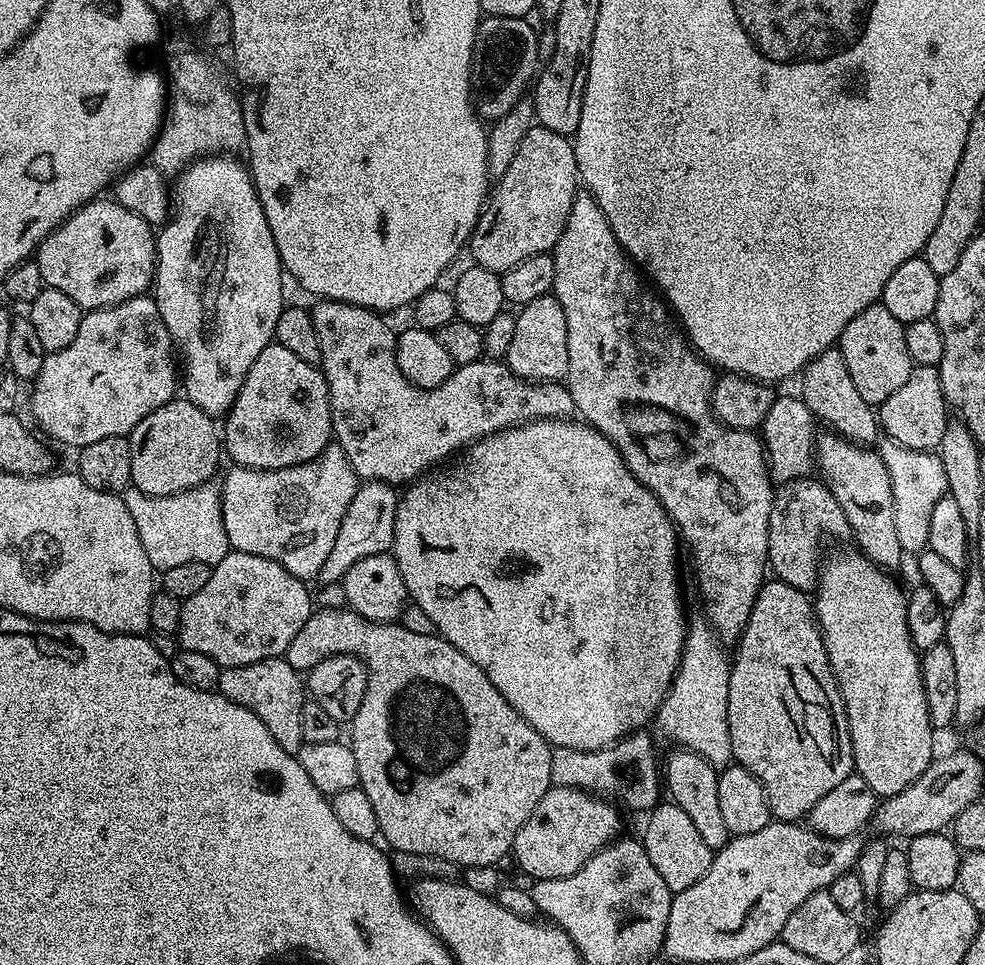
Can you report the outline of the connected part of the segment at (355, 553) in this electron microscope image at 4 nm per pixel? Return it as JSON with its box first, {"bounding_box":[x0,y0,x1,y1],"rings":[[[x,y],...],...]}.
{"bounding_box":[314,480,400,588],"rings":[[[366,480],[357,487],[350,506],[346,506],[346,514],[342,514],[342,526],[338,526],[338,538],[334,538],[334,546],[326,562],[322,562],[322,570],[314,577],[320,588],[343,581],[346,570],[354,566],[354,562],[362,562],[370,554],[382,554],[392,551],[394,542],[394,518],[398,510],[400,496],[397,489],[381,480]]]}

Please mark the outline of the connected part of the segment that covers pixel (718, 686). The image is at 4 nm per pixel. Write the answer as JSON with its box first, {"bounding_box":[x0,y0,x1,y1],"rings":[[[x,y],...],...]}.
{"bounding_box":[654,618,733,770],"rings":[[[697,618],[693,624],[691,621],[684,634],[680,665],[654,717],[654,725],[666,739],[706,758],[717,770],[733,763],[728,725],[728,687],[732,670],[729,653],[727,656],[724,651],[725,645],[707,620]]]}

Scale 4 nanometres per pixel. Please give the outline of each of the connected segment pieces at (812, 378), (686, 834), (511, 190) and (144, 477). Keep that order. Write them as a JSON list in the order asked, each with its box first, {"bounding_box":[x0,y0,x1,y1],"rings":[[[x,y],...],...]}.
[{"bounding_box":[798,346,882,446],"rings":[[[833,346],[822,350],[822,354],[818,354],[818,358],[803,365],[798,376],[799,380],[798,398],[812,411],[813,417],[821,425],[828,424],[824,426],[827,426],[843,440],[849,440],[851,444],[872,446],[877,443],[882,432],[877,413],[874,411],[873,405],[868,404],[866,398],[862,398],[862,394],[858,394],[858,390],[850,378],[850,370],[846,370],[846,358],[842,358],[839,347]]]},{"bounding_box":[642,802,713,894],"rings":[[[660,802],[652,808],[648,825],[644,828],[642,843],[646,854],[650,854],[650,862],[654,862],[654,870],[662,874],[662,882],[674,894],[686,890],[686,886],[694,886],[706,870],[712,865],[713,849],[702,842],[698,829],[690,822],[690,817],[678,805],[671,802]]]},{"bounding_box":[470,126,578,273],"rings":[[[534,126],[522,138],[522,146],[518,146],[518,154],[514,154],[514,162],[495,181],[490,195],[487,197],[484,210],[476,229],[472,232],[470,252],[479,267],[494,273],[510,270],[510,266],[518,266],[522,258],[530,258],[534,254],[551,253],[564,229],[566,218],[570,214],[570,206],[578,191],[576,159],[572,149],[572,140],[562,134],[554,134],[554,130]]]},{"bounding_box":[130,398,222,496],"rings":[[[173,398],[146,414],[130,434],[132,441],[131,487],[147,496],[169,496],[213,479],[222,460],[222,436],[218,424],[187,398]]]}]

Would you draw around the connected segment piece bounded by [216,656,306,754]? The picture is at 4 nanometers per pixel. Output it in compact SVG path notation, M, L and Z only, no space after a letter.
M275 656L246 666L221 668L216 688L230 702L246 706L250 714L258 714L264 731L274 736L274 742L278 742L282 750L294 754L305 744L302 738L302 706L306 699L306 684L301 673L296 672L286 658Z

